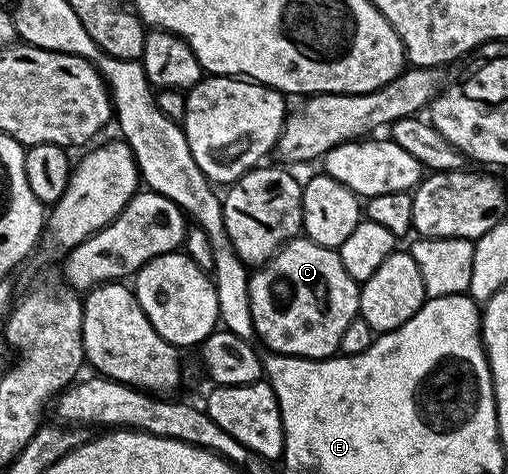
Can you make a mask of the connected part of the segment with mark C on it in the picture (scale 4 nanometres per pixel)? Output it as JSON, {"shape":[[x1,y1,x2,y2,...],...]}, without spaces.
{"shape":[[306,235,294,237,250,274,249,300,255,337,263,340,272,353,312,359,334,357,339,353,345,327,349,327,349,323,359,312,359,287,360,282,354,281,349,271,345,271,345,263,341,263,336,250,321,247]]}

